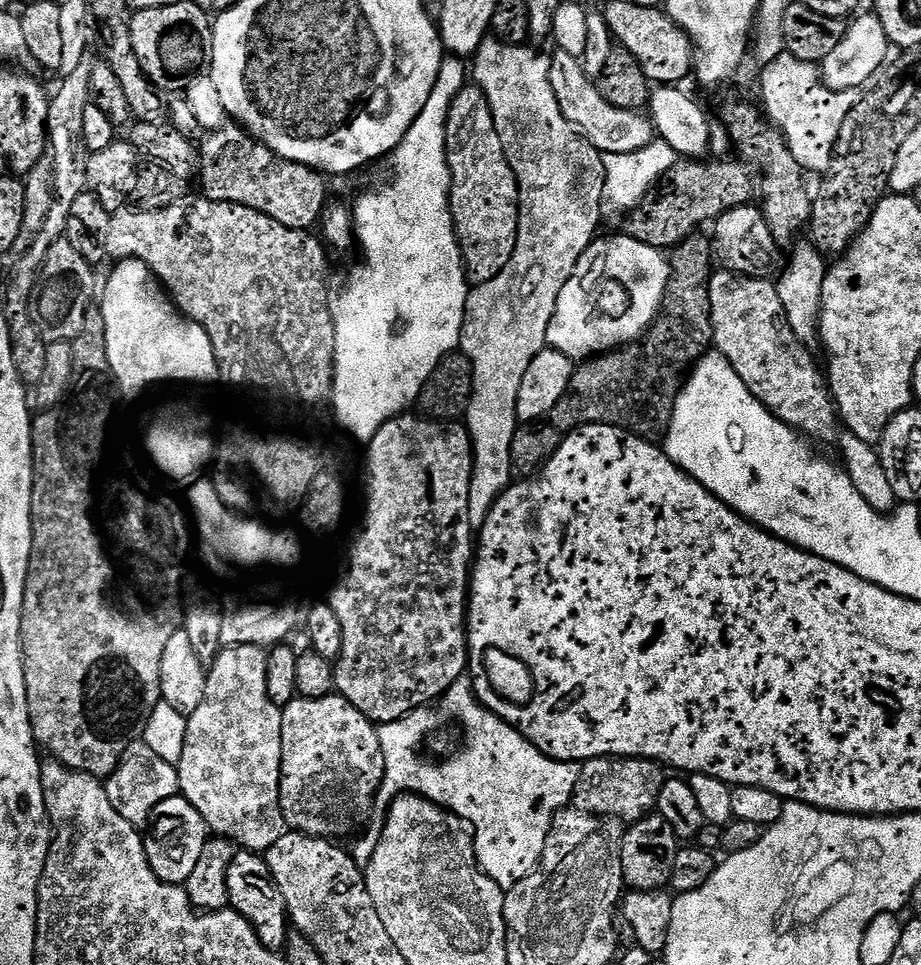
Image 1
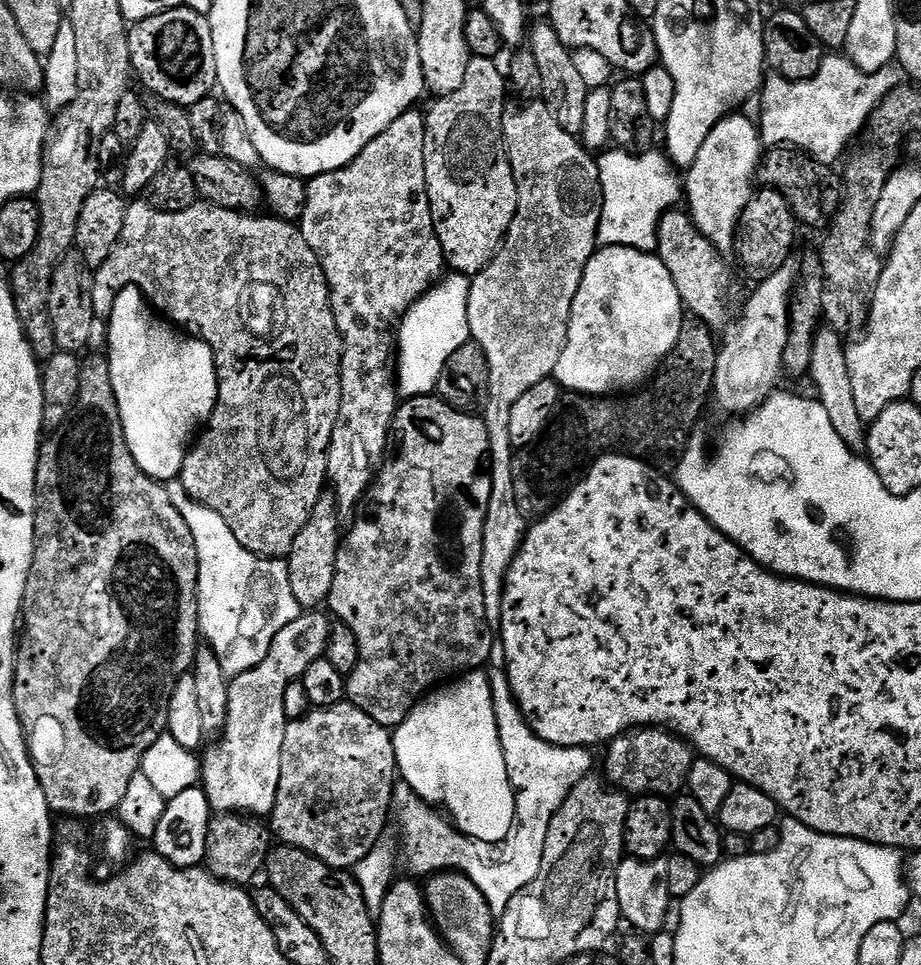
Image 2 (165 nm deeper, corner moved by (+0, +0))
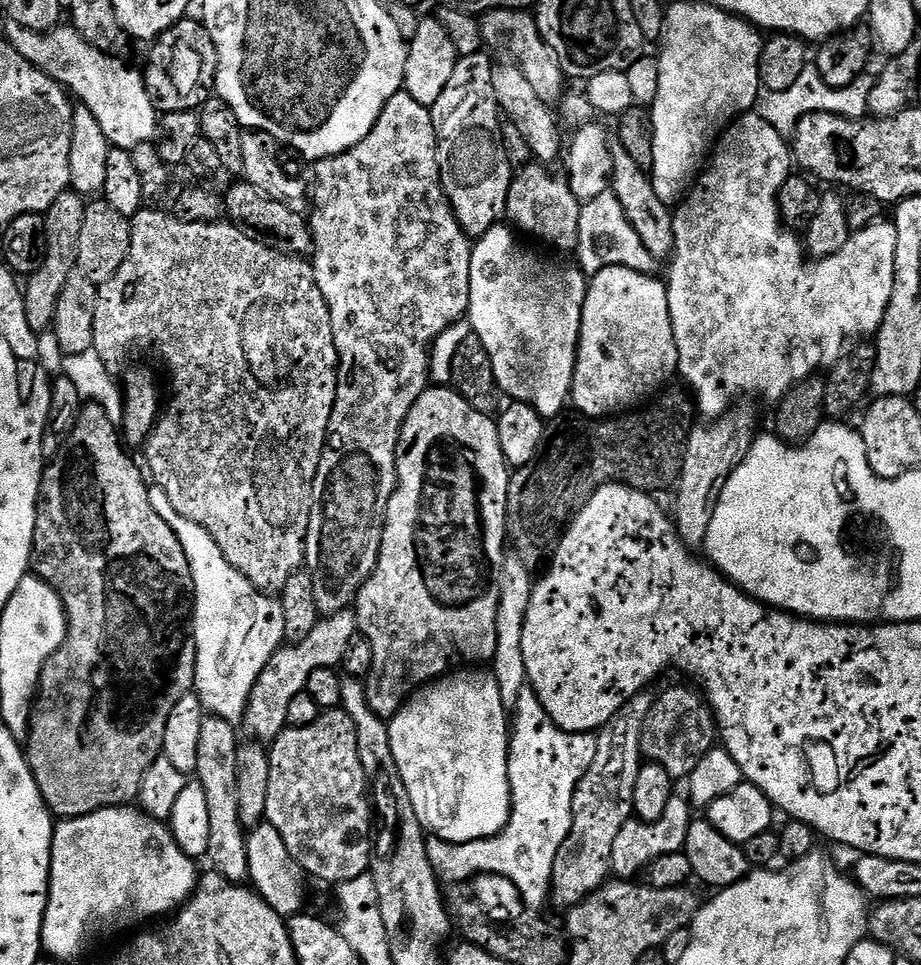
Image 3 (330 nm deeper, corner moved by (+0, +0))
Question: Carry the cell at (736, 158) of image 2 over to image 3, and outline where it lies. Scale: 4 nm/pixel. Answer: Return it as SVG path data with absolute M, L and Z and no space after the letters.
M745 114L732 121L724 129L714 148L714 155L707 161L706 167L700 173L695 184L692 185L687 196L675 209L672 221L674 222L674 246L670 263L667 265L668 301L670 302L670 322L674 326L674 342L678 346L678 376L689 384L691 395L701 417L711 422L719 420L737 403L739 396L761 396L764 400L778 402L788 391L801 384L803 380L811 380L817 375L819 368L831 369L845 355L851 342L861 338L875 337L879 332L886 310L890 306L890 298L894 290L894 254L898 250L898 234L895 223L877 222L861 232L852 232L846 246L838 250L838 254L817 259L812 264L806 261L806 248L801 237L791 228L785 228L780 219L778 194L788 176L793 175L794 161L790 151L789 141L785 133L774 130L774 126L763 115Z

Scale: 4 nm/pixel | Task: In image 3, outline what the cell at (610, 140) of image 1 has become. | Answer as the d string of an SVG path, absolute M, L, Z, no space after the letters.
M499 8L493 12L485 12L478 21L485 45L489 49L508 47L509 54L513 56L509 57L526 74L530 86L534 86L534 94L538 94L538 98L542 98L544 104L556 106L563 101L566 95L566 89L564 89L566 77L554 50L546 46L536 25L535 15L514 8Z

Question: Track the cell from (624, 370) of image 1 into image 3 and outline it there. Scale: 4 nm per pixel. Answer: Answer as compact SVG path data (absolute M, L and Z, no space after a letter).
M687 391L667 392L652 402L657 404L649 403L643 410L611 418L556 418L547 425L538 454L526 467L515 469L508 482L508 540L529 572L539 573L551 561L572 517L580 513L602 485L628 484L640 492L657 494L679 481L684 451L694 427L692 419L697 419L698 409Z

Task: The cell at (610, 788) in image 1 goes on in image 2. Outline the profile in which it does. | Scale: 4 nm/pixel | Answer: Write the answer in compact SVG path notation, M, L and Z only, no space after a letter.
M645 726L635 730L629 730L623 736L616 737L607 745L608 757L604 760L602 775L613 788L619 788L621 792L632 798L641 796L675 797L685 791L688 775L692 769L694 749L686 740L665 730L660 726Z

